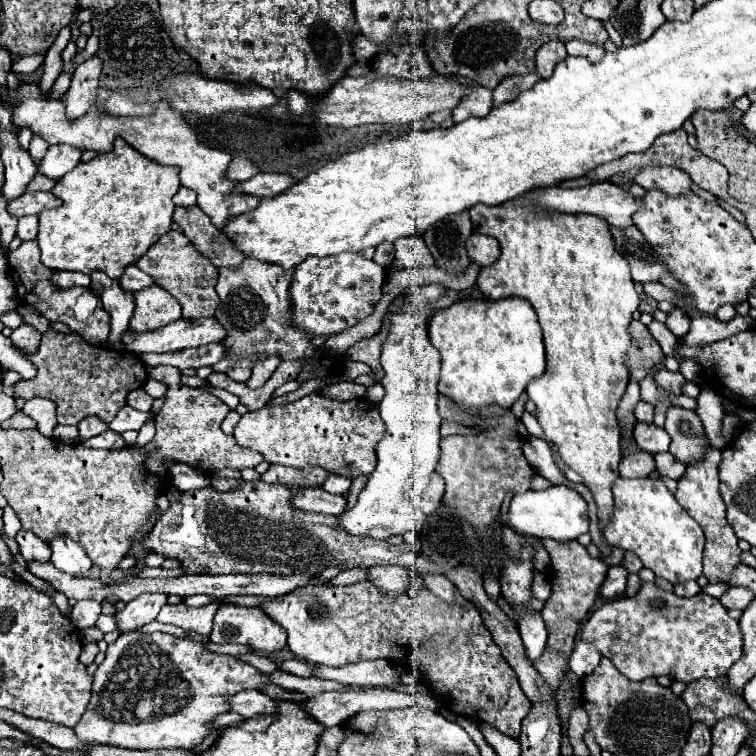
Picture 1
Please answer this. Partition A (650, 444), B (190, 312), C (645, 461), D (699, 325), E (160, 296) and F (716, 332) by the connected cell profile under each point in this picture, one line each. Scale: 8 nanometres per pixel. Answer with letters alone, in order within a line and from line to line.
A
B
C
D F
E

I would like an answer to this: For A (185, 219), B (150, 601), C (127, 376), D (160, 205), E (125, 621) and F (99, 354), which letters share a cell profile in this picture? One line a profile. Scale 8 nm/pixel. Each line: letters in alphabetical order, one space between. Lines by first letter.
A
B E
C F
D

